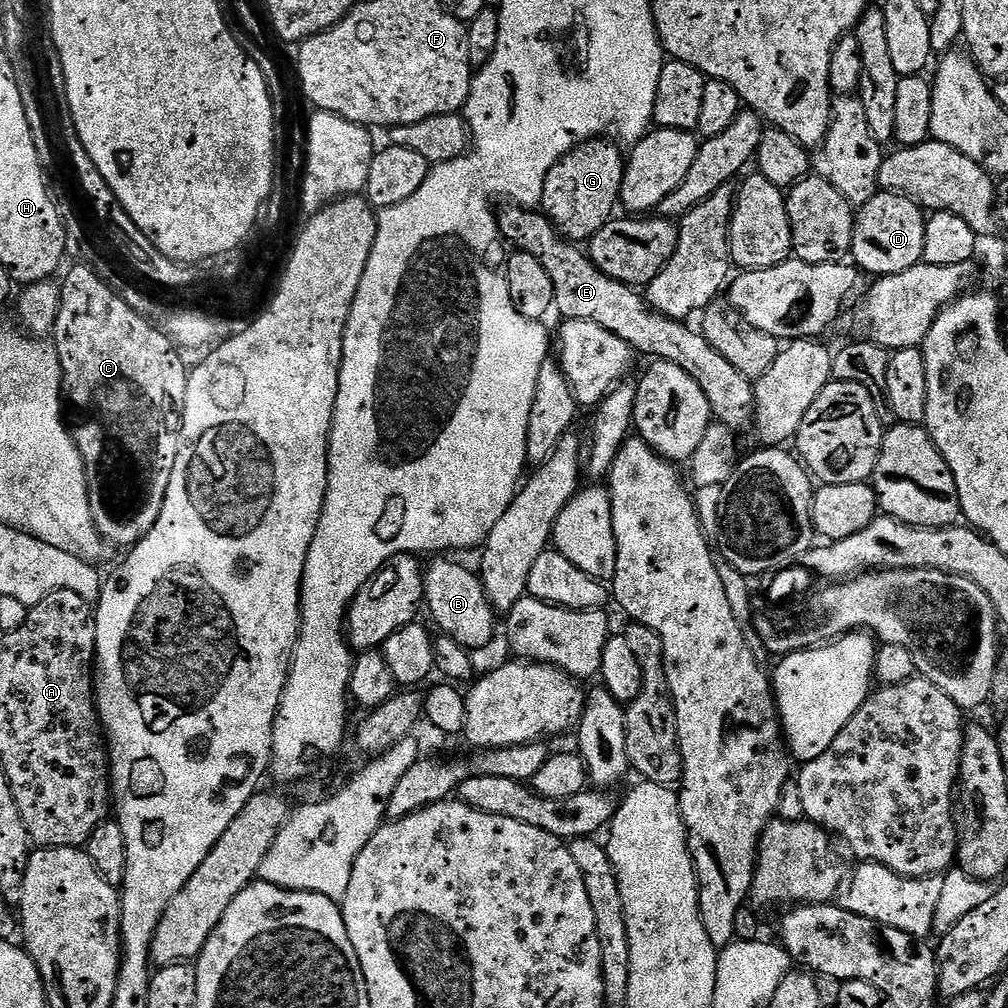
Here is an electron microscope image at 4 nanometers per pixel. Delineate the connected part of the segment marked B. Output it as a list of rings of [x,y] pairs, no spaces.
[[[436,558],[433,559],[436,561],[432,565],[427,565],[424,573],[423,603],[426,608],[428,604],[428,612],[443,635],[454,638],[454,642],[469,650],[484,648],[496,632],[497,613],[479,575],[473,569],[471,572],[470,569],[448,559],[452,558]]]

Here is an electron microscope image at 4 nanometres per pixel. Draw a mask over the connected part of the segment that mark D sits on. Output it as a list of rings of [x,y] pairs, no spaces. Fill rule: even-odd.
[[[880,190],[856,212],[851,259],[861,273],[869,272],[872,278],[893,276],[923,261],[925,242],[925,209],[906,195]]]

